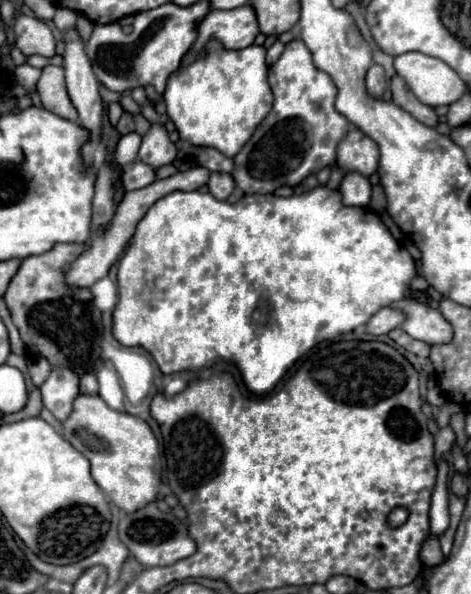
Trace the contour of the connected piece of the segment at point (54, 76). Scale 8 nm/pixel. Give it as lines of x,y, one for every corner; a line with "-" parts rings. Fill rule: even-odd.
49,64
41,70
41,78
37,82
37,92
41,96
43,108
47,108
49,112
53,112
65,120
77,122
77,112
75,112
75,108
67,96
65,72
61,66

